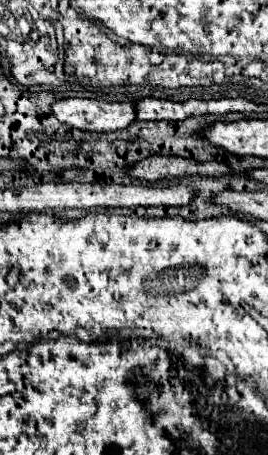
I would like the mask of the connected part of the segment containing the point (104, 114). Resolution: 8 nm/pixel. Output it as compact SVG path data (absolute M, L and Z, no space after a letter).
M63 98L53 102L51 110L59 122L91 132L123 130L135 120L131 102Z

